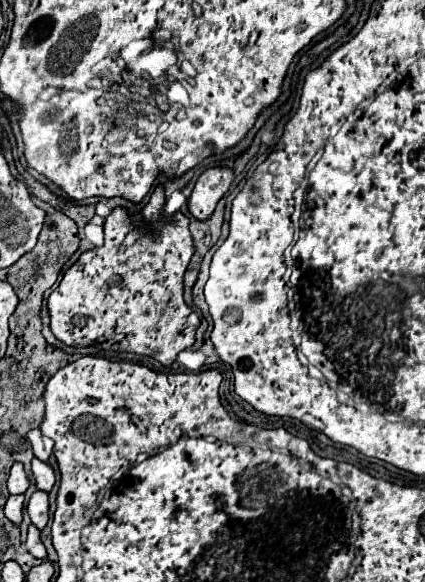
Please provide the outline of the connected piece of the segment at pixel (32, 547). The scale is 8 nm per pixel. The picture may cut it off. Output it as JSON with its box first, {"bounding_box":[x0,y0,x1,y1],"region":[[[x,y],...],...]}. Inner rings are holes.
{"bounding_box":[25,524,47,560],"region":[[[33,524],[29,526],[29,536],[27,536],[25,546],[27,546],[27,550],[29,550],[35,558],[47,560],[47,550],[45,550],[45,546],[43,546],[43,542],[41,542],[41,532],[39,532],[37,528],[33,528]]]}

